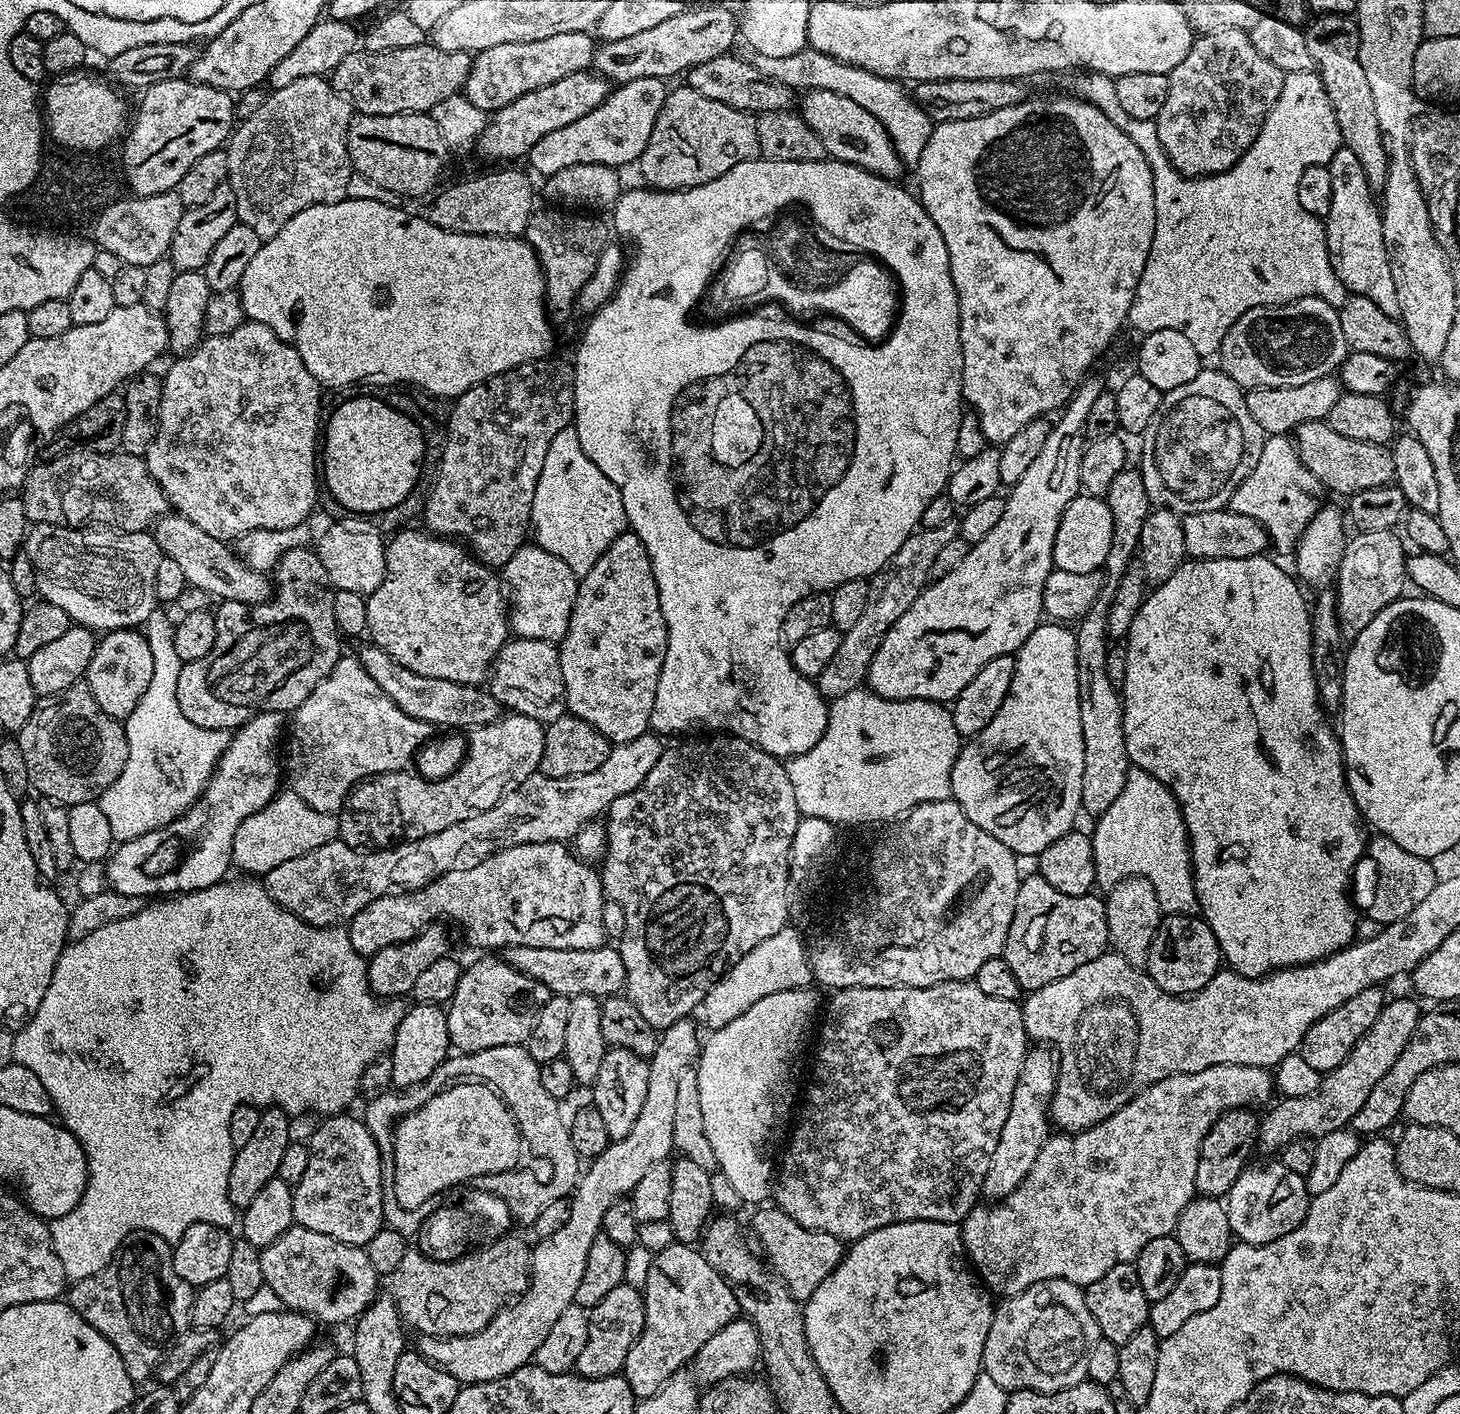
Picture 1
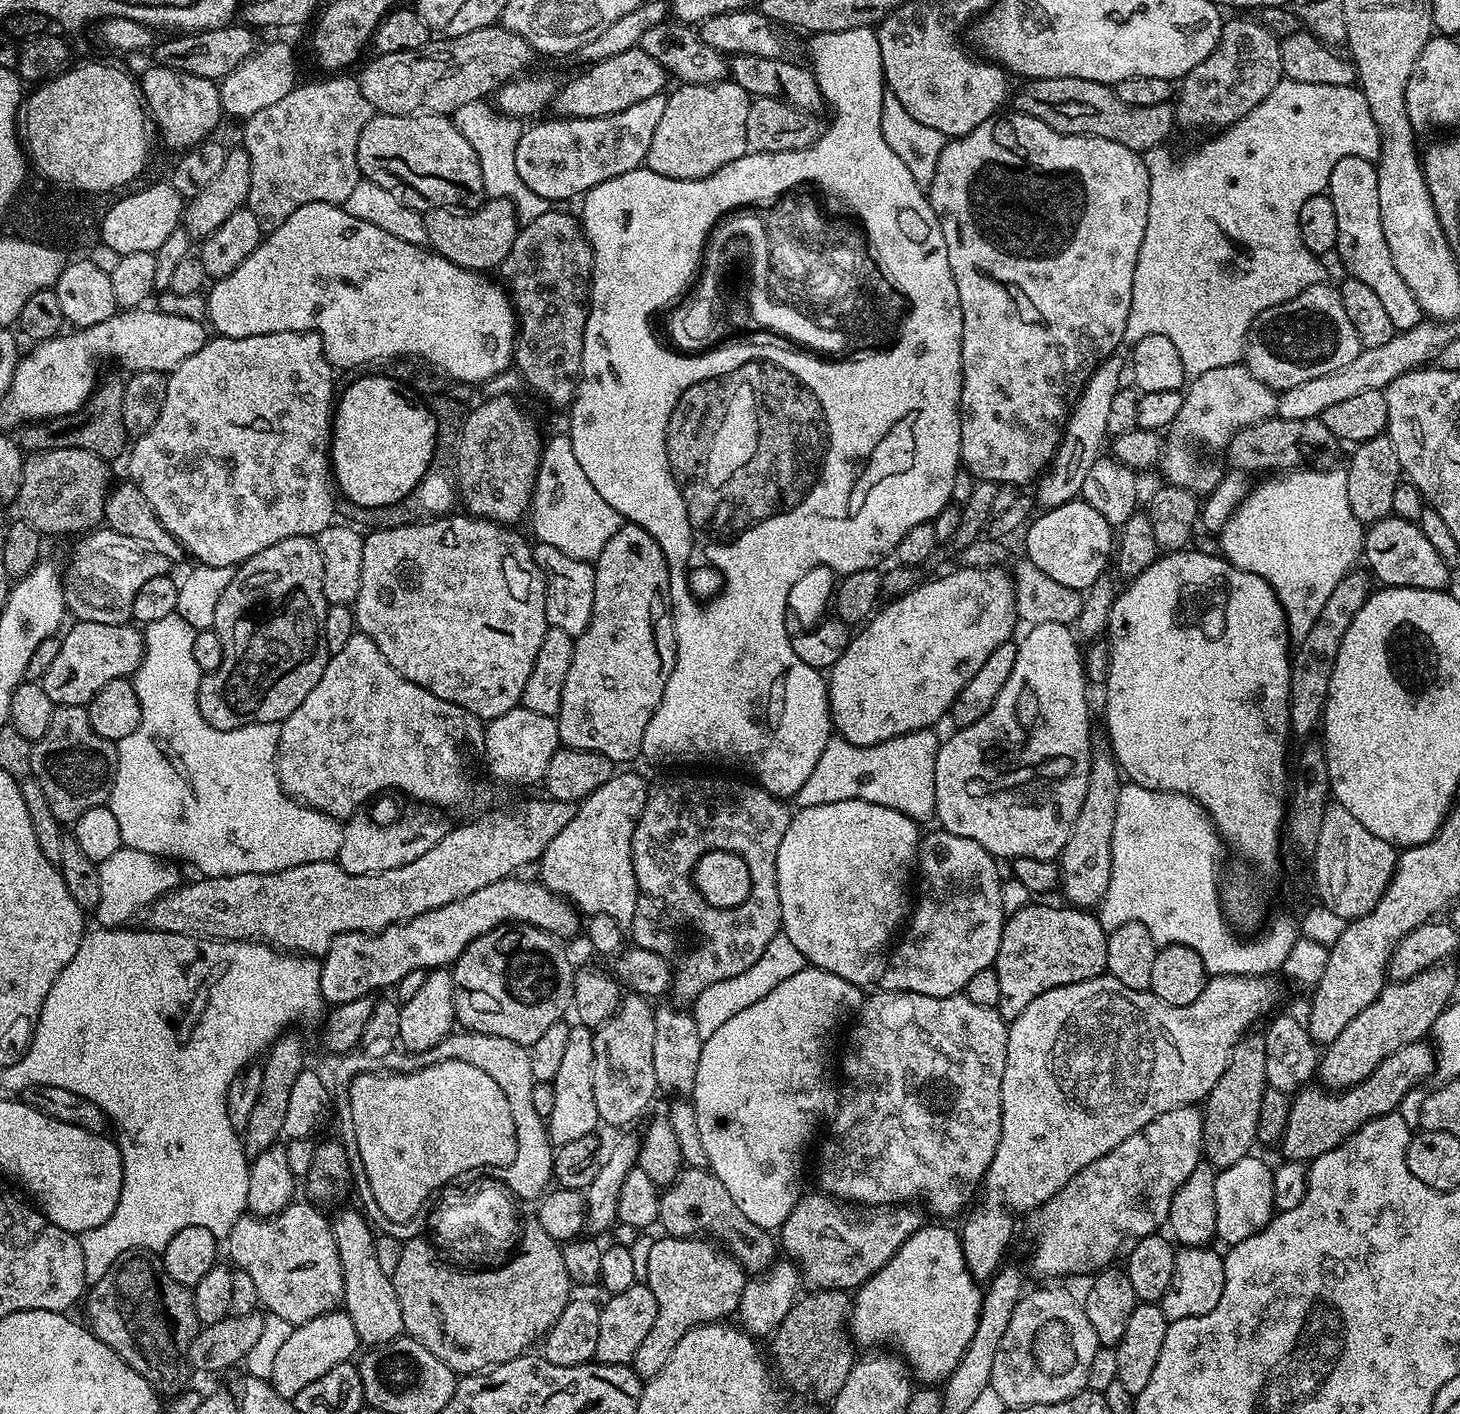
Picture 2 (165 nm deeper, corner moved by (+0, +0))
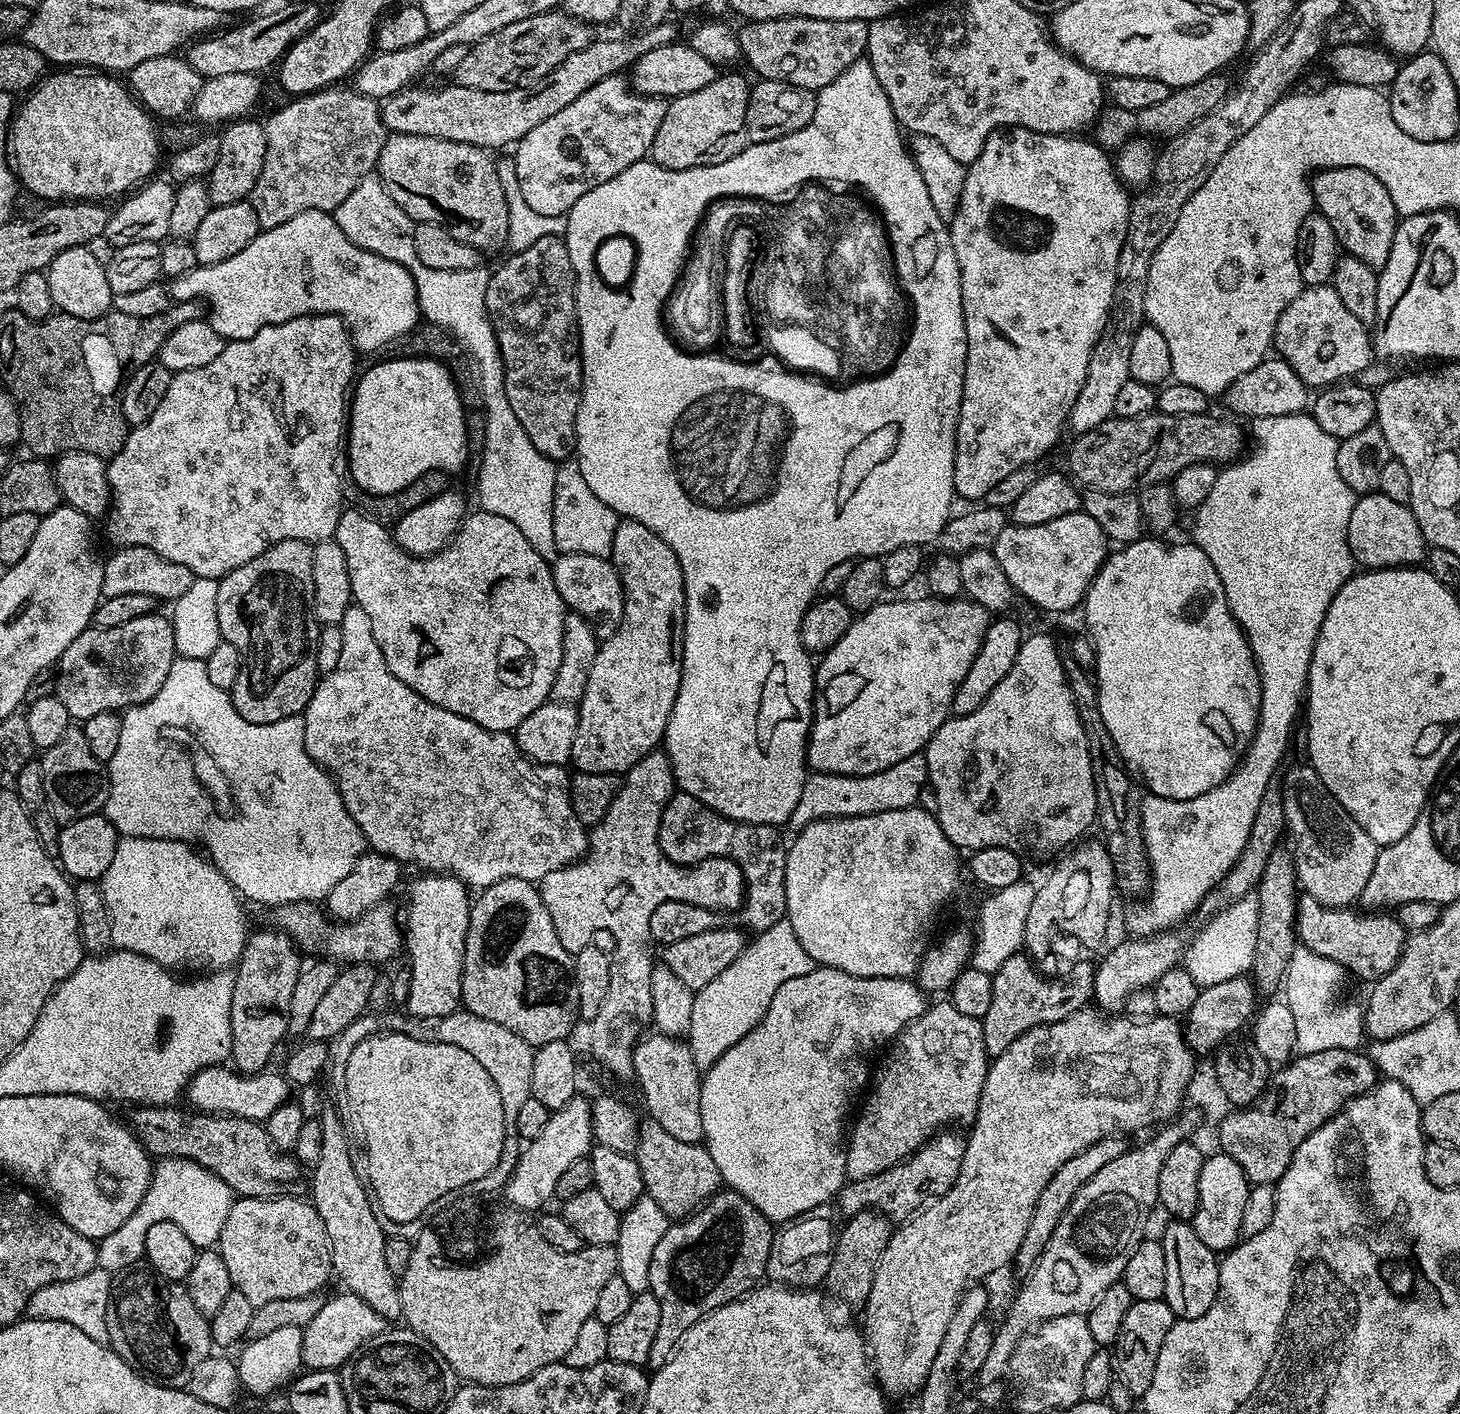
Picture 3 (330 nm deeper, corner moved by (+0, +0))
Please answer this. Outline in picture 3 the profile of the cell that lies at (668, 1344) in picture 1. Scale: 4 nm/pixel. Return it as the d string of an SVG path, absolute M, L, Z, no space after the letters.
M731 1190L717 1192L691 1216L669 1223L650 1258L649 1289L662 1306L662 1322L658 1322L658 1335L650 1346L649 1369L666 1366L682 1334L694 1322L747 1296L765 1279L773 1231L773 1221Z

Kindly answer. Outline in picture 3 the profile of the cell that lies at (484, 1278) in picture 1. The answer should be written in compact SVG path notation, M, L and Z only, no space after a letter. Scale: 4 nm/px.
M522 1214L517 1224L506 1229L500 1235L500 1252L484 1268L472 1268L472 1272L456 1272L456 1268L442 1266L428 1231L420 1230L412 1240L410 1262L398 1277L403 1323L426 1338L450 1362L461 1381L497 1388L528 1380L538 1370L561 1363L578 1329L595 1317L596 1289L617 1275L619 1255L613 1245L590 1244L573 1252L559 1252L542 1238L533 1217L528 1216L531 1215Z

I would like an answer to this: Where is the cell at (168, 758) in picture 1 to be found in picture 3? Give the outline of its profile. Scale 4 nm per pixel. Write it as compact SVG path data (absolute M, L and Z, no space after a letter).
M177 656L176 661L170 666L170 674L166 674L166 682L162 682L162 690L158 690L154 698L135 704L133 708L123 709L122 739L118 742L118 751L114 753L112 760L107 761L106 767L108 769L108 801L104 804L102 812L121 837L163 836L178 838L183 844L199 846L207 853L217 870L236 887L236 891L245 901L273 900L271 903L276 906L303 900L323 901L330 894L330 890L336 889L338 882L342 882L342 878L346 878L346 874L354 870L354 862L358 862L358 858L366 850L362 830L358 830L358 822L350 818L335 782L323 768L313 762L310 754L306 752L303 715L282 718L282 722L269 724L246 722L246 718L242 718L238 710L234 710L231 695L218 690L218 686L210 683L203 660Z

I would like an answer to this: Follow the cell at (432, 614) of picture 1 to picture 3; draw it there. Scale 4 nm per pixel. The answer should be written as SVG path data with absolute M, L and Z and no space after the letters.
M351 506L345 507L338 518L338 526L336 527L335 540L338 546L342 546L342 554L346 554L346 570L350 570L350 590L352 591L352 599L354 603L362 610L366 610L366 614L370 617L370 630L374 630L374 642L378 642L378 650L382 650L382 658L386 658L386 666L390 670L390 674L394 674L394 678L398 678L398 682L402 682L406 686L410 686L410 690L417 692L422 698L426 698L426 702L430 702L434 706L442 706L442 710L450 710L450 714L458 714L462 718L466 718L470 722L474 722L478 726L482 726L491 732L507 732L511 733L522 722L522 718L530 718L530 714L534 714L534 710L538 710L538 706L549 703L552 687L554 686L554 678L558 674L558 666L562 666L562 646L564 645L564 618L566 609L562 598L558 594L558 586L554 586L554 578L552 577L552 566L549 561L542 558L542 554L538 554L538 550L534 550L534 546L530 546L530 542L526 542L525 536L518 530L518 526L513 526L507 518L498 518L498 514L490 514L483 510L476 510L476 513L465 515L464 521L460 523L460 528L449 542L448 547L440 552L435 552L432 556L412 556L408 552L403 552L399 544L396 542L395 535L385 525L372 520L364 512L359 512L357 508Z

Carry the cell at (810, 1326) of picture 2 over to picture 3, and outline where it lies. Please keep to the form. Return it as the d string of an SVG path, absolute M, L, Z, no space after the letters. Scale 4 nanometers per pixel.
M865 1210L847 1217L839 1229L836 1245L832 1248L832 1261L828 1271L826 1288L848 1304L862 1306L870 1298L870 1286L874 1286L874 1274L886 1242L890 1242L894 1231L893 1221L875 1210Z

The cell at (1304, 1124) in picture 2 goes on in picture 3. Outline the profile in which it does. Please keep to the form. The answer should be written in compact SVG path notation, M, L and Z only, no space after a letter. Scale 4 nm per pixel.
M1318 1050L1318 1054L1297 1055L1287 1064L1277 1067L1271 1073L1268 1090L1249 1108L1236 1108L1218 1127L1219 1147L1234 1162L1242 1166L1252 1184L1271 1184L1282 1178L1286 1166L1290 1166L1294 1150L1310 1133L1322 1126L1335 1112L1340 1111L1349 1100L1369 1092L1378 1083L1378 1069L1369 1055L1360 1050Z

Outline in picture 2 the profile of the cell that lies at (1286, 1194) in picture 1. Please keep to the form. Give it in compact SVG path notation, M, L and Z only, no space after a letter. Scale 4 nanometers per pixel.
M1249 1154L1238 1158L1234 1166L1219 1169L1214 1182L1214 1206L1218 1209L1216 1234L1219 1243L1231 1246L1258 1234L1276 1212L1272 1168L1264 1165L1256 1154Z

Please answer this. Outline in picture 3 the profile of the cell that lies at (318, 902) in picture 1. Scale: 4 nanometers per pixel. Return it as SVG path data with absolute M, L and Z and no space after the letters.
M303 900L273 907L271 923L293 940L301 953L320 952L316 954L336 962L379 966L387 960L394 959L399 952L401 955L404 948L402 924L398 919L398 912L395 912L390 905L391 903L388 902L379 904L376 908L359 916L357 920L333 922L326 915L323 907Z

